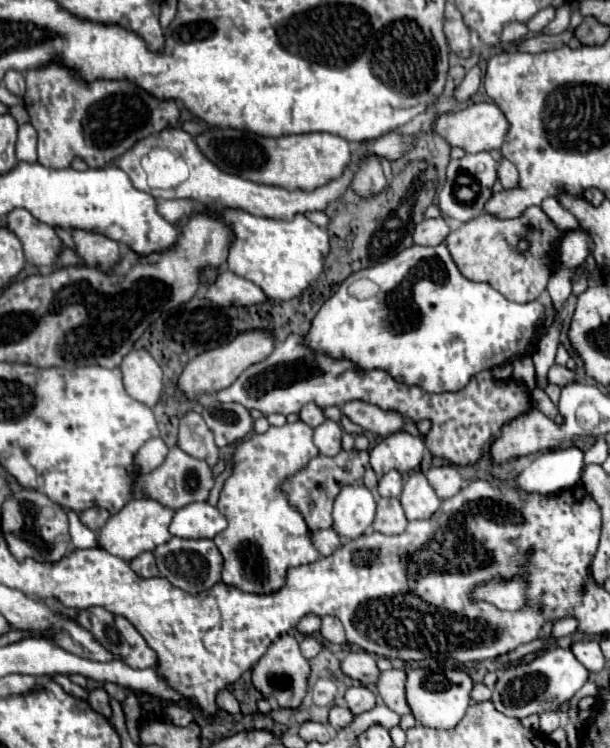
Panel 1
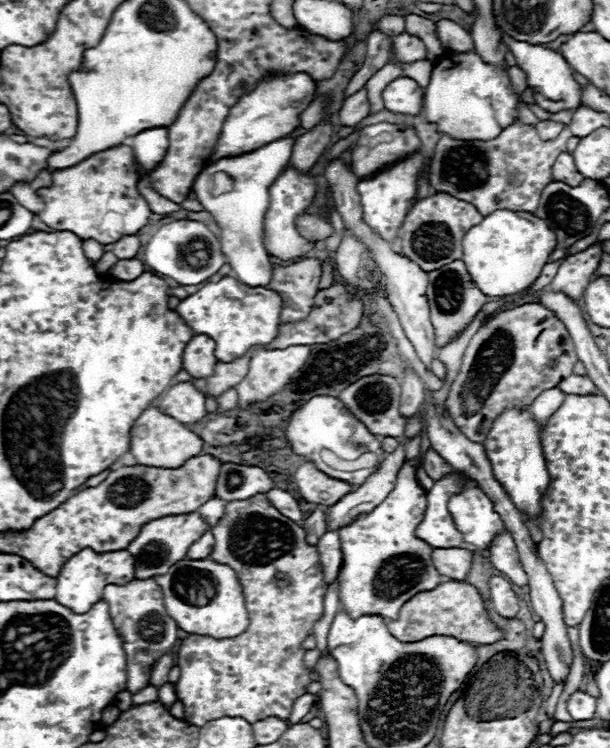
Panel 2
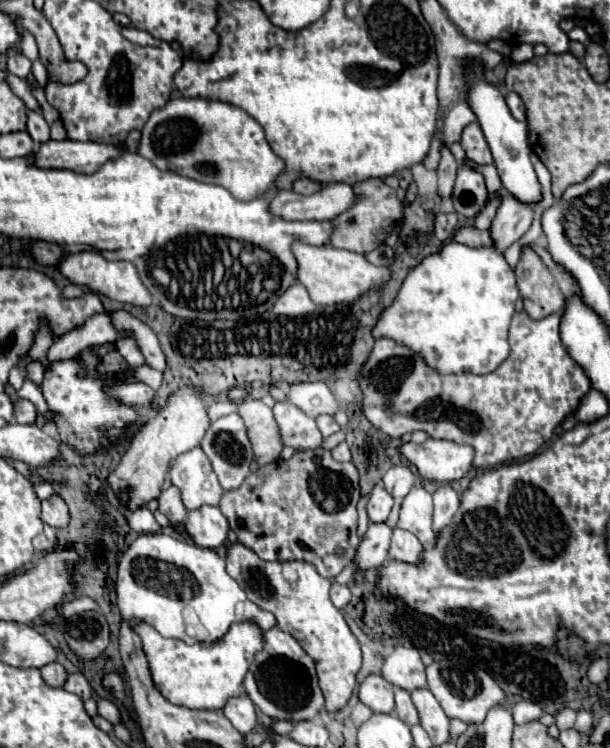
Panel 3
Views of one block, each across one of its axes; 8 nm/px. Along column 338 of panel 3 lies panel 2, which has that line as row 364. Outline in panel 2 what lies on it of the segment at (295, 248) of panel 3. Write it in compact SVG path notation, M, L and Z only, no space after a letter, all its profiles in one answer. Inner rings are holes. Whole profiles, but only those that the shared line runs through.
M308 346L258 350L250 360L250 370L244 382L236 386L240 406L246 406L250 402L264 402L264 398L270 398L272 394L276 394L276 390L282 390L288 384L290 376L304 366L308 356Z

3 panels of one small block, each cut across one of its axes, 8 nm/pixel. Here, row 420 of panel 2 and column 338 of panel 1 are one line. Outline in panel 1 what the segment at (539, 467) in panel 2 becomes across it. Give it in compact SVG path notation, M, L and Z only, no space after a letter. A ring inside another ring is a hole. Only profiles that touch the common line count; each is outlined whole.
M344 486L334 500L332 528L338 536L354 540L372 526L374 514L376 502L366 486Z

